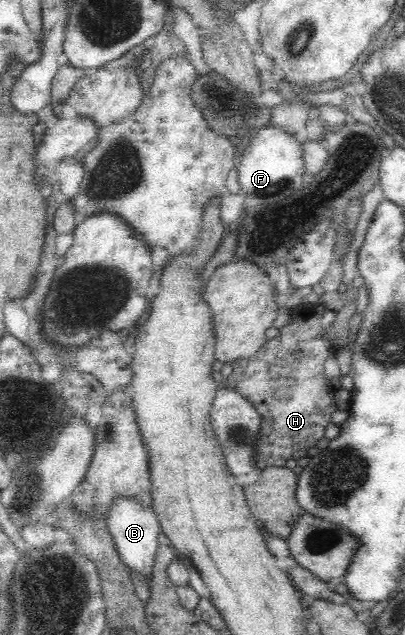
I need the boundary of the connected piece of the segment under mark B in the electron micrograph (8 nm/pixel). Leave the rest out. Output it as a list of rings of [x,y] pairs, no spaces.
[[[117,498],[113,502],[113,508],[109,512],[106,525],[122,563],[130,572],[134,572],[139,578],[142,578],[145,588],[151,591],[151,588],[153,588],[153,564],[155,564],[159,545],[156,532],[161,531],[153,508],[143,508],[134,500],[128,500],[128,498]]]

